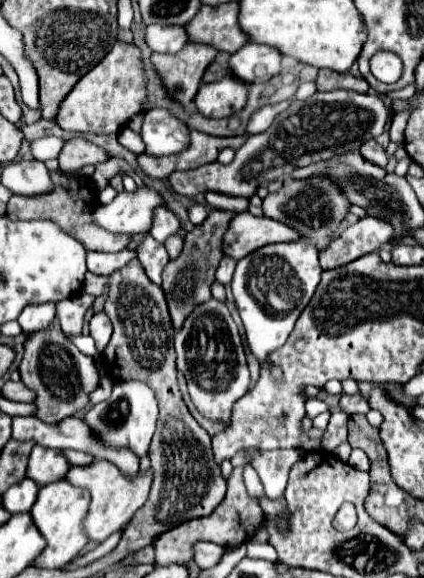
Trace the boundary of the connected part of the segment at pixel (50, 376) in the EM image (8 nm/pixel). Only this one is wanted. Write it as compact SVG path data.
M58 319L50 323L50 327L34 331L24 341L24 357L20 363L20 375L26 387L36 391L36 405L40 417L46 423L56 423L62 417L70 417L82 407L88 405L88 393L98 385L98 371L94 367L94 359L80 353L72 341L62 333Z

